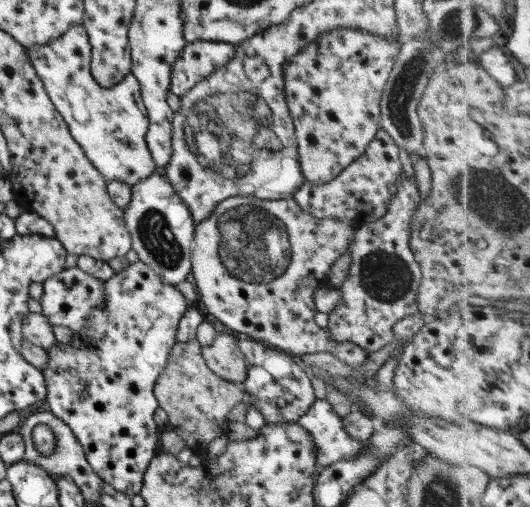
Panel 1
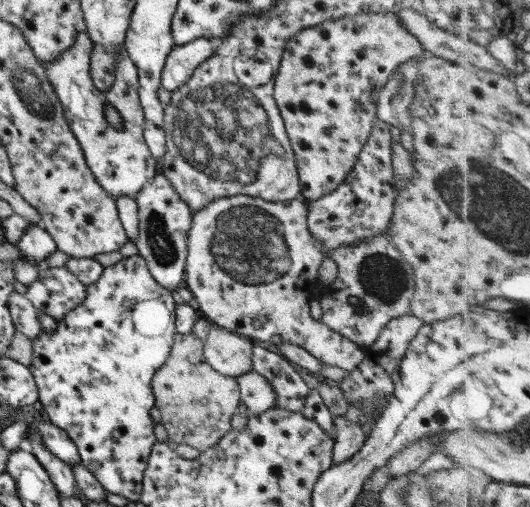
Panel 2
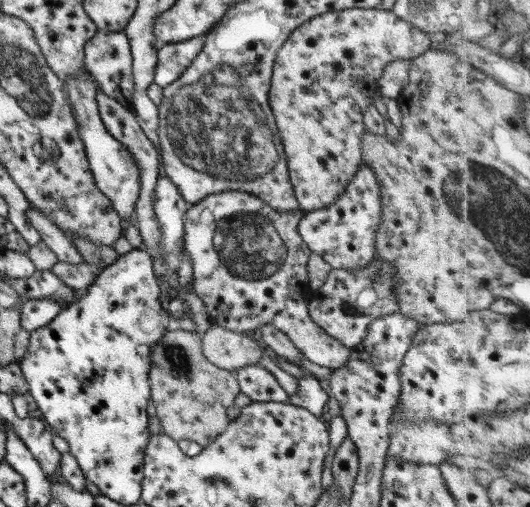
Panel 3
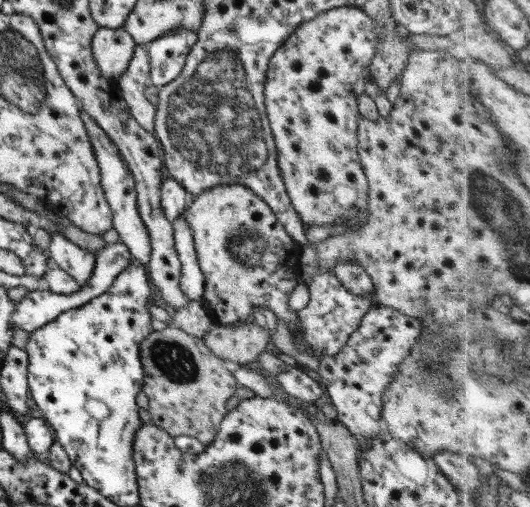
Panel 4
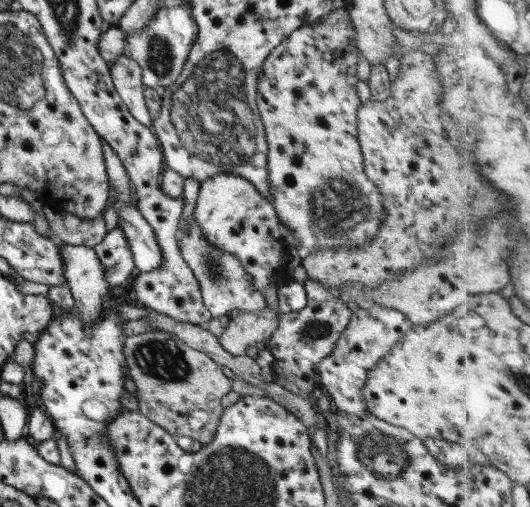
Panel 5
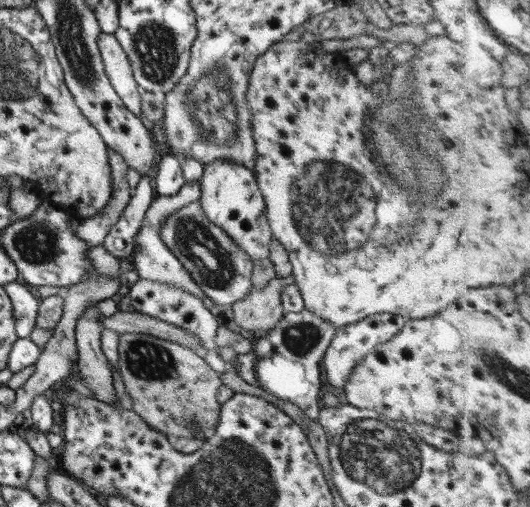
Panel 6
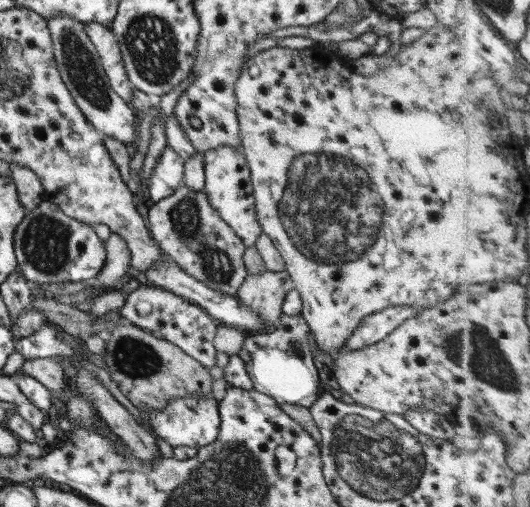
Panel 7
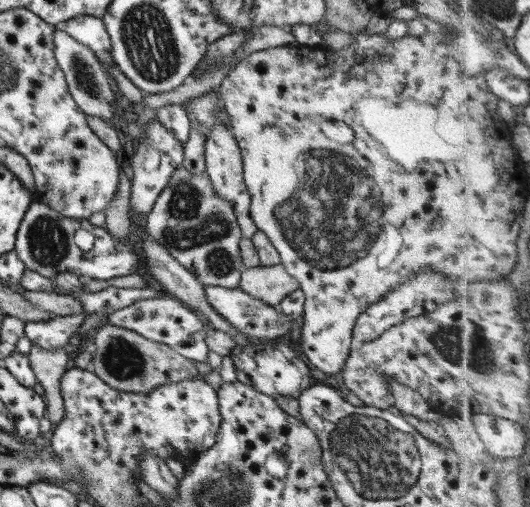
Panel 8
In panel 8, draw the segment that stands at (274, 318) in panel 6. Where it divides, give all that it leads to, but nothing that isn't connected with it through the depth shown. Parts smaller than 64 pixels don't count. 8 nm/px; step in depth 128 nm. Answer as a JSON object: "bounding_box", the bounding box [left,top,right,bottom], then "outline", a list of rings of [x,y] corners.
{"bounding_box":[237,263,299,308],"outline":[[[279,263],[275,266],[244,268],[237,288],[263,304],[277,308],[282,298],[299,289],[299,284],[285,273]]]}

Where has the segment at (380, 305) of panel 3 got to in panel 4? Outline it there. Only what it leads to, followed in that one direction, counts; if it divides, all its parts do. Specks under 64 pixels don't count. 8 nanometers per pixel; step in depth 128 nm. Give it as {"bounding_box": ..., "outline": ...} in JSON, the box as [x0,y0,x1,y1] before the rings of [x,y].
{"bounding_box":[292,273,377,356],"outline":[[[319,273],[313,276],[306,286],[309,302],[304,308],[297,311],[297,321],[299,321],[300,340],[293,338],[292,342],[299,352],[306,350],[310,346],[316,354],[333,356],[345,344],[347,337],[356,330],[363,318],[363,314],[369,308],[377,308],[375,291],[366,294],[351,294],[331,273]]]}

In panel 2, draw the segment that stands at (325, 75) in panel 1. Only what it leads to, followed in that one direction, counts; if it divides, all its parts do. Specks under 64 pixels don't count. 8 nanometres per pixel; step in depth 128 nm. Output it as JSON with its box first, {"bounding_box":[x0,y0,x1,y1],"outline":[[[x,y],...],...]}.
{"bounding_box":[272,11,427,200],"outline":[[[395,11],[357,13],[326,20],[291,36],[281,53],[273,79],[272,97],[281,115],[284,131],[293,151],[300,186],[300,199],[317,200],[333,192],[356,163],[376,118],[378,90],[402,62],[427,53],[399,20]]]}

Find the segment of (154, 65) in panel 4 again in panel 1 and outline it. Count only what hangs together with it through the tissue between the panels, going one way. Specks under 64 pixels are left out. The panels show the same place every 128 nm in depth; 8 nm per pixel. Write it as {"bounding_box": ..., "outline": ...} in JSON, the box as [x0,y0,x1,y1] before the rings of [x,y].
{"bounding_box":[168,41,234,97],"outline":[[[217,41],[185,43],[181,54],[171,65],[168,90],[178,97],[205,78],[215,67],[228,63],[234,45]]]}

